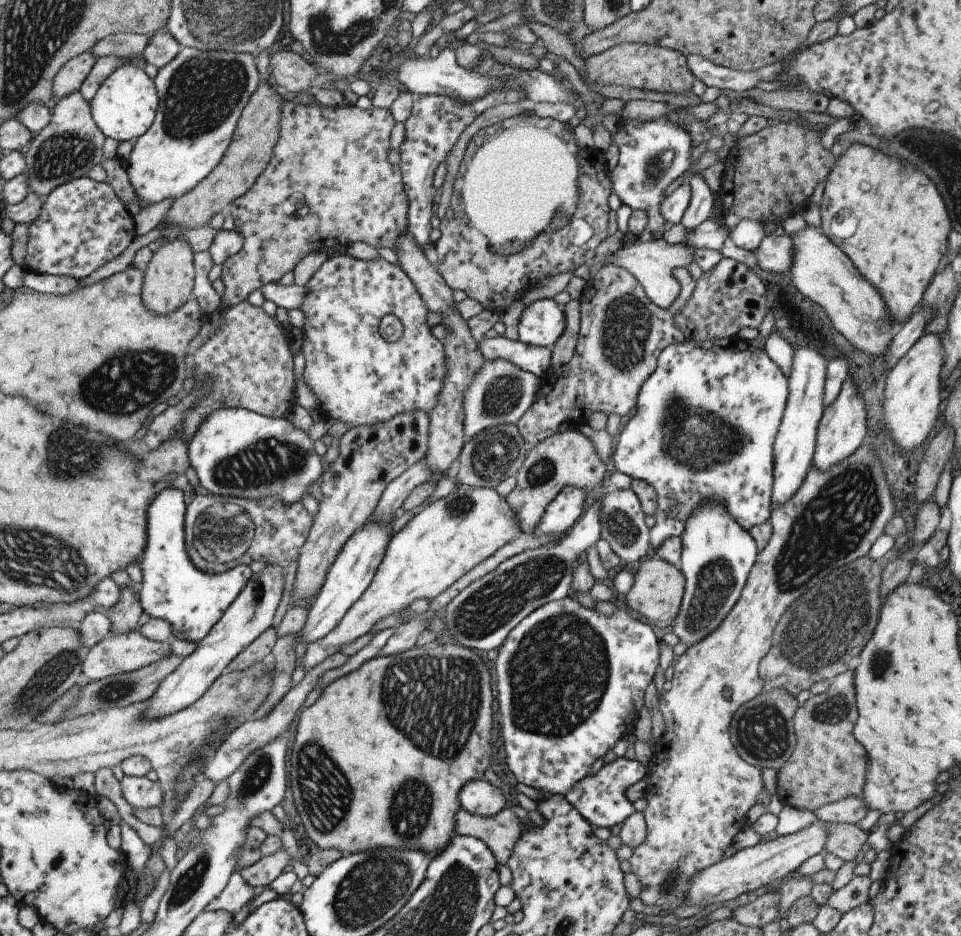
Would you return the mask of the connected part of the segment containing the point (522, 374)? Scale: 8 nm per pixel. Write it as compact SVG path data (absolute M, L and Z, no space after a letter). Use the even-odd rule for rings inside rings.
M504 359L485 360L464 395L464 430L466 440L485 428L516 424L537 399L541 380Z

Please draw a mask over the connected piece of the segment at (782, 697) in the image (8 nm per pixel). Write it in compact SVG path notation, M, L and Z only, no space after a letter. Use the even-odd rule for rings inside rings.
M774 689L755 696L738 708L729 729L732 744L742 760L751 765L758 765L762 770L780 770L792 756L797 743L793 718L798 707L796 695L791 695L785 689Z

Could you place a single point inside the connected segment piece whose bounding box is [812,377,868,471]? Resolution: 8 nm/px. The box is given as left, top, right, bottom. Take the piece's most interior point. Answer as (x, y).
(842, 429)

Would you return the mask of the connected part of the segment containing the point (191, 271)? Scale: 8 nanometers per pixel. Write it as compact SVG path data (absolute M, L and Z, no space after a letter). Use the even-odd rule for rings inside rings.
M178 238L154 248L152 258L144 268L141 288L143 303L152 315L168 314L185 305L192 296L195 285L194 253L188 241Z

